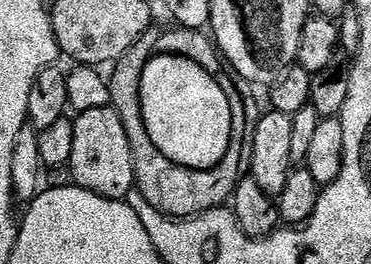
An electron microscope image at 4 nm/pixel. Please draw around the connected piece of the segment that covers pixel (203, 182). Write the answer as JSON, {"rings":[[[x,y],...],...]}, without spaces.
{"rings":[[[158,28],[148,29],[141,35],[141,39],[137,39],[137,43],[133,43],[133,47],[129,47],[129,51],[125,51],[125,55],[121,55],[113,63],[113,68],[110,70],[112,73],[109,73],[110,108],[117,111],[125,127],[125,135],[129,135],[129,151],[133,151],[135,189],[137,193],[140,193],[138,196],[147,201],[149,207],[153,207],[159,213],[164,213],[166,217],[186,219],[201,215],[210,209],[226,206],[234,198],[236,187],[251,167],[253,139],[250,135],[253,125],[247,119],[241,123],[244,139],[230,142],[231,157],[223,157],[223,161],[217,163],[214,169],[185,169],[170,161],[165,155],[161,155],[153,139],[149,139],[149,131],[143,122],[141,95],[139,94],[141,75],[155,53],[159,35]]]}

